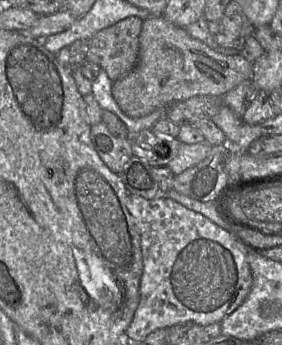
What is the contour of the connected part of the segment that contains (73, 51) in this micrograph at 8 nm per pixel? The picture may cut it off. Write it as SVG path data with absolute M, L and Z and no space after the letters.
M128 17L108 28L100 30L90 38L77 40L60 49L55 54L56 58L59 63L72 70L80 68L83 64L89 62L98 64L106 71L113 82L118 81L131 72L139 61L139 36L142 23L143 20L139 17Z

